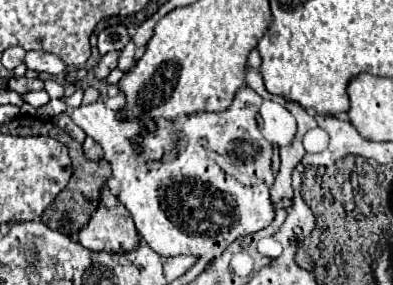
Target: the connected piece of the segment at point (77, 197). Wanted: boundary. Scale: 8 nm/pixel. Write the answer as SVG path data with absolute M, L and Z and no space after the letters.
M57 131L55 135L57 141L61 141L67 149L69 149L69 157L73 161L73 175L71 175L71 181L69 185L55 197L55 201L49 205L49 211L43 211L43 223L53 229L53 231L59 231L67 237L71 237L73 241L77 241L77 233L89 223L91 215L95 213L97 205L99 205L99 195L101 195L101 189L103 185L107 183L107 179L111 177L111 165L101 159L99 163L95 161L89 161L85 159L83 155L83 149L81 149L81 143L71 139L65 131Z

